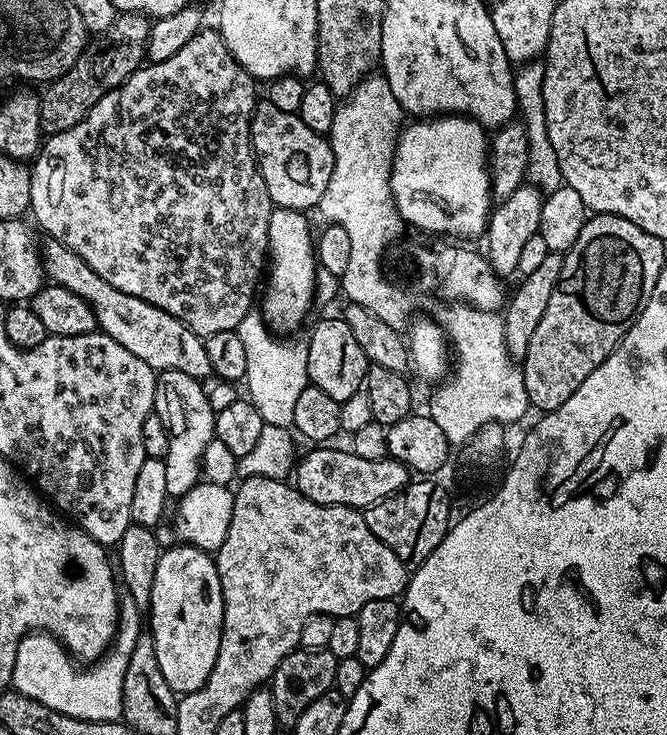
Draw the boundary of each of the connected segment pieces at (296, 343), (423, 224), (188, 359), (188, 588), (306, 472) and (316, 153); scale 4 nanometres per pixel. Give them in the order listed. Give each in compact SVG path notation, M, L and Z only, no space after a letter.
M253 310L242 318L236 328L238 338L242 338L242 347L246 350L246 374L243 383L248 384L247 399L262 414L265 424L271 428L282 426L292 428L294 406L302 390L310 386L308 379L308 346L303 339L281 338L273 334L259 311Z
M445 114L435 118L420 118L401 131L396 141L396 153L392 159L392 197L396 203L396 209L400 212L400 219L405 225L421 228L424 232L436 232L432 234L443 234L448 238L464 238L460 236L480 236L485 235L488 227L488 217L494 207L494 197L492 195L492 183L488 177L488 145L490 143L489 133L481 126L477 120L459 114Z
M51 238L45 241L42 244L42 263L47 279L70 290L70 294L81 296L94 310L99 331L114 338L114 342L126 346L130 354L142 358L142 362L146 362L146 366L150 366L157 373L181 372L190 374L190 378L201 382L212 376L210 358L206 355L204 340L198 333L174 318L174 314L166 314L166 310L110 286L106 278L98 278L98 274L94 274L94 270L90 270L90 266L86 266L86 262L82 262L82 258L74 254L74 250L62 247Z
M177 543L175 546L165 547L158 558L158 570L154 570L150 615L152 615L150 635L154 638L154 650L158 654L158 670L162 670L166 686L170 686L170 690L180 696L206 686L206 678L210 678L210 670L214 670L214 661L218 658L218 646L224 625L222 582L218 578L215 559L207 551L190 544Z
M336 446L313 447L316 449L305 456L303 453L295 465L294 487L310 498L310 502L341 504L347 508L363 510L390 498L410 483L410 469L402 462L391 458L371 461L360 458L354 451L343 452L340 448L332 447Z
M261 99L252 112L252 148L275 207L307 213L308 208L319 205L330 174L334 174L334 154L331 143L321 133L310 130L299 114Z

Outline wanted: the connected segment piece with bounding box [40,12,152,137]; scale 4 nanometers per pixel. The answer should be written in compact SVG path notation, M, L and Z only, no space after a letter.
M125 12L117 15L114 26L106 32L99 33L84 47L84 52L57 80L51 81L48 88L40 96L40 130L45 137L62 134L86 114L90 114L92 107L106 94L115 92L124 84L130 74L134 74L145 63L148 55L148 35L152 30L149 17L139 12Z

